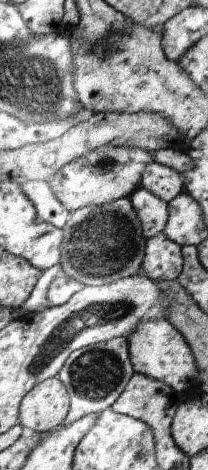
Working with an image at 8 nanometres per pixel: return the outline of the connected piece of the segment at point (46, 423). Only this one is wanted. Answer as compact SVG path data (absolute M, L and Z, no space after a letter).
M58 376L39 382L21 400L20 424L37 434L53 431L71 410L70 402L68 389Z

